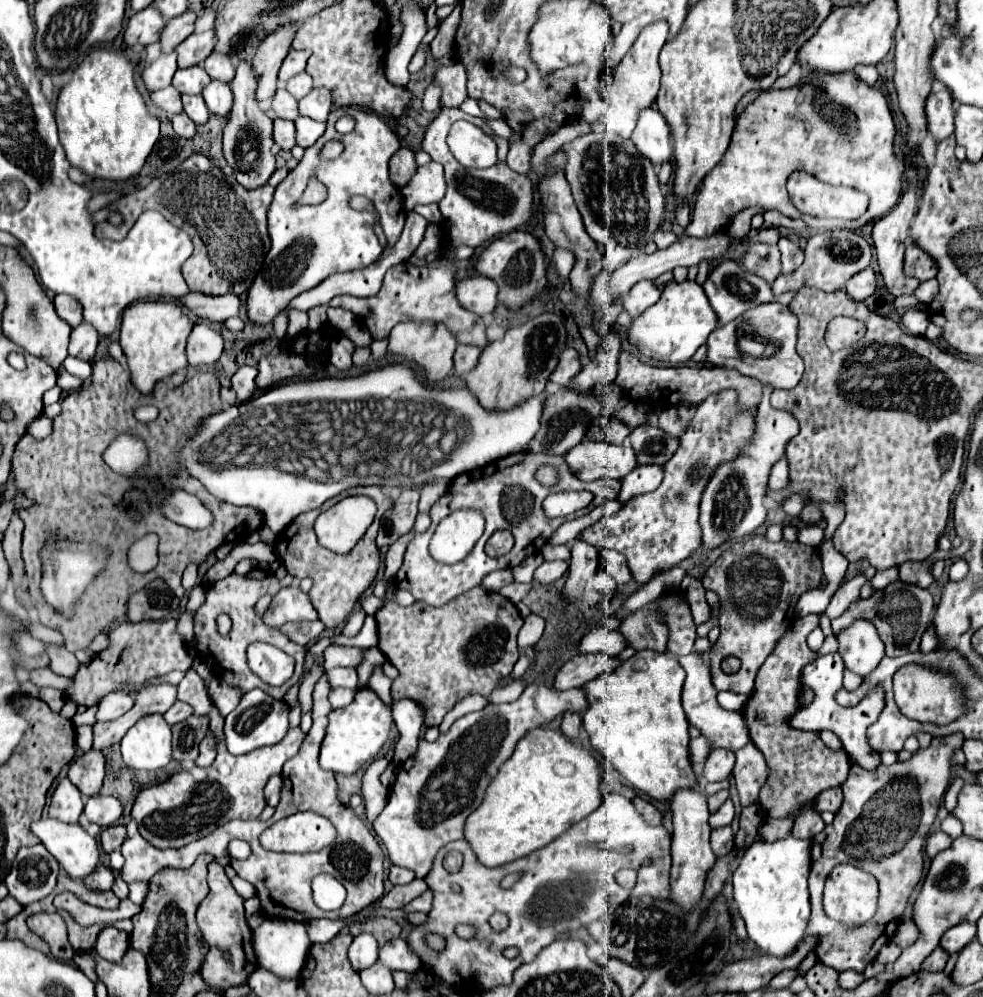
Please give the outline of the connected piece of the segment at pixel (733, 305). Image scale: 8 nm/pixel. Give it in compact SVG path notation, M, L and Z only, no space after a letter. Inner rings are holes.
M725 259L719 265L715 265L707 277L707 281L703 283L703 291L711 303L711 307L715 309L719 323L725 325L729 321L733 321L735 317L739 317L741 313L745 313L747 309L761 305L761 303L769 303L775 301L775 295L771 293L771 285L765 283L761 277L757 277L755 273L745 271L739 263Z

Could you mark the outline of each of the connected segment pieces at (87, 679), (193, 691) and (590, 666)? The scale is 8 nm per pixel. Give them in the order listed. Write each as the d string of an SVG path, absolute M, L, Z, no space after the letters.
M175 619L121 623L109 633L109 641L111 641L109 647L97 653L93 661L81 665L81 669L73 677L73 687L67 691L67 695L77 705L91 707L103 695L111 691L121 691L121 685L125 683L143 683L151 677L161 677L175 670L187 671L192 666L192 659L187 657L185 643L181 635L177 635L175 625L177 625Z
M193 667L177 685L177 699L191 705L193 715L209 717L209 729L213 729L213 735L217 737L217 757L209 767L193 767L189 771L179 771L165 783L139 791L131 817L137 821L141 837L151 841L151 845L155 845L157 849L183 847L191 841L209 835L217 825L227 823L231 819L257 819L267 805L263 799L265 783L269 781L269 777L281 773L285 761L293 759L299 753L301 743L305 739L305 733L295 727L289 729L285 739L277 745L259 747L253 753L245 755L231 755L225 749L223 741L223 717L211 703L207 687Z
M605 653L575 655L559 669L559 673L555 677L555 689L567 691L567 689L583 687L589 679L605 675L605 673L613 671L617 665L619 665L619 661Z

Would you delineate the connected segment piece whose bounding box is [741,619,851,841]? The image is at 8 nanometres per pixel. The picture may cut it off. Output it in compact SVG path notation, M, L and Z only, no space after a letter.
M797 619L793 627L783 635L783 641L777 643L775 653L771 653L761 665L755 679L755 689L741 711L751 741L765 755L765 761L773 769L769 783L761 791L763 809L771 817L785 817L793 811L799 811L791 835L807 841L821 833L825 823L813 809L799 807L809 805L823 789L841 787L851 769L849 755L843 749L829 749L817 731L801 731L789 725L793 715L801 709L801 671L813 659L817 659L817 655L805 643L805 619Z

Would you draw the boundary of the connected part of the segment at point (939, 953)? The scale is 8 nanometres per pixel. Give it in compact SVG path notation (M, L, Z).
M937 947L937 949L923 961L921 969L923 969L923 971L943 971L947 959L949 959L949 953L945 953L943 949Z

